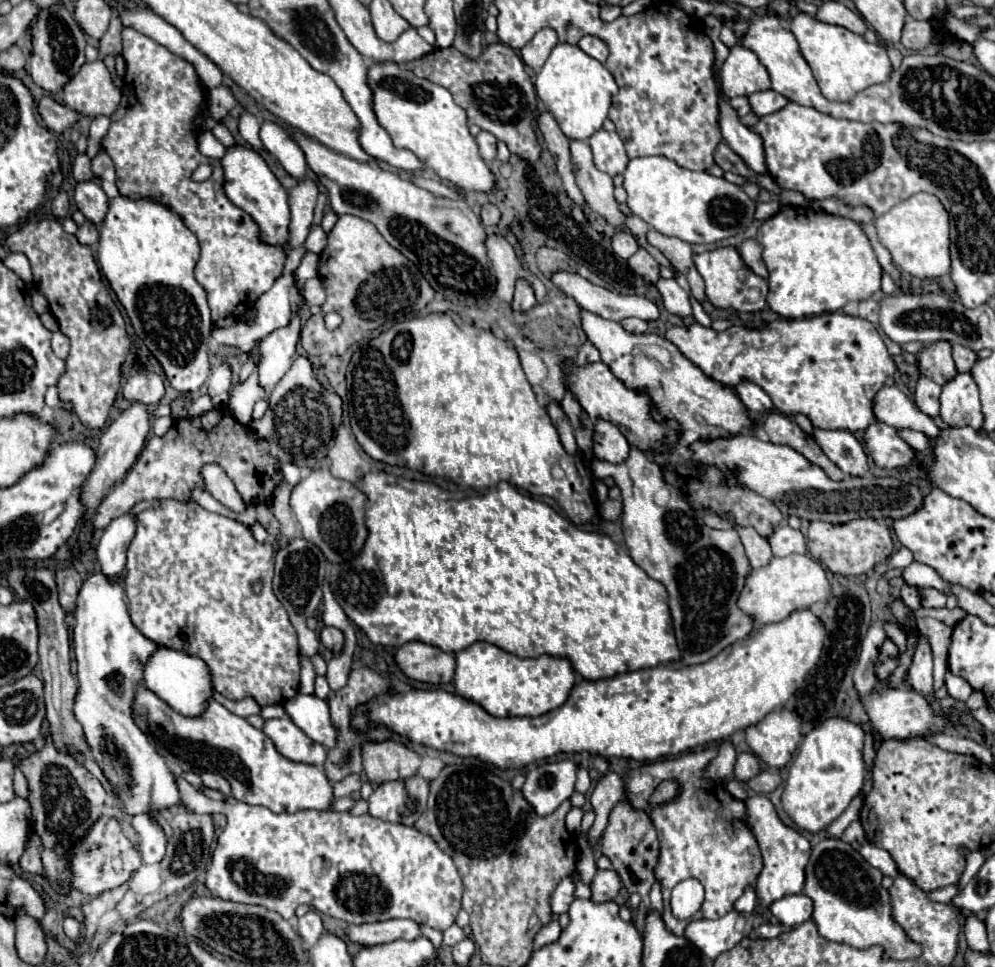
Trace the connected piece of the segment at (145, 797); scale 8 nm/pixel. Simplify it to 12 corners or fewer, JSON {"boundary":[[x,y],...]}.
{"boundary":[[96,568],[76,600],[74,714],[132,816],[144,862],[180,802],[132,720],[158,650],[132,624],[124,576]]}

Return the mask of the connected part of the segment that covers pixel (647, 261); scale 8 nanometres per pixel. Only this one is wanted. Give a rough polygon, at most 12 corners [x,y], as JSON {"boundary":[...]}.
{"boundary":[[640,248],[628,266],[650,284],[660,278],[660,264]]}

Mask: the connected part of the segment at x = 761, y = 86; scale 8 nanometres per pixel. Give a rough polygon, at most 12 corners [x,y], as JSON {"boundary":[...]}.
{"boundary":[[730,48],[720,76],[728,98],[770,88],[752,50]]}

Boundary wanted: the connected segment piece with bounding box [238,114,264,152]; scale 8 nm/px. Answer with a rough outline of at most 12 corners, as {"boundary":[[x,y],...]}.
{"boundary":[[242,114],[240,136],[258,152],[260,122],[252,114]]}

